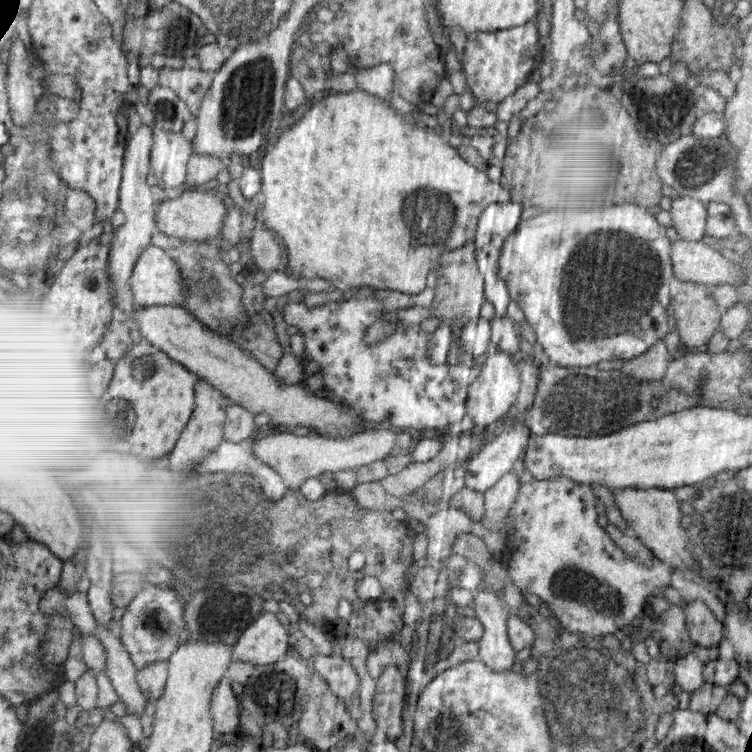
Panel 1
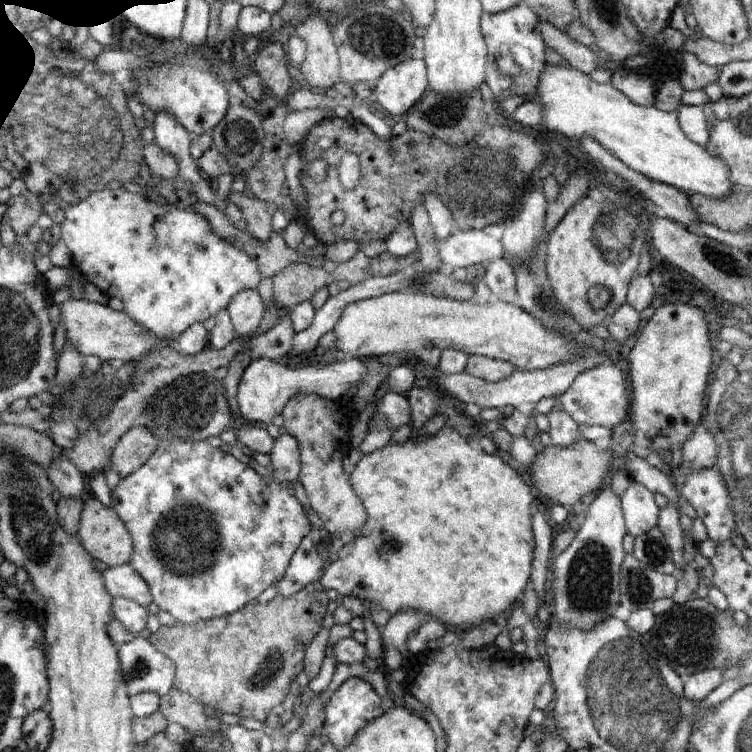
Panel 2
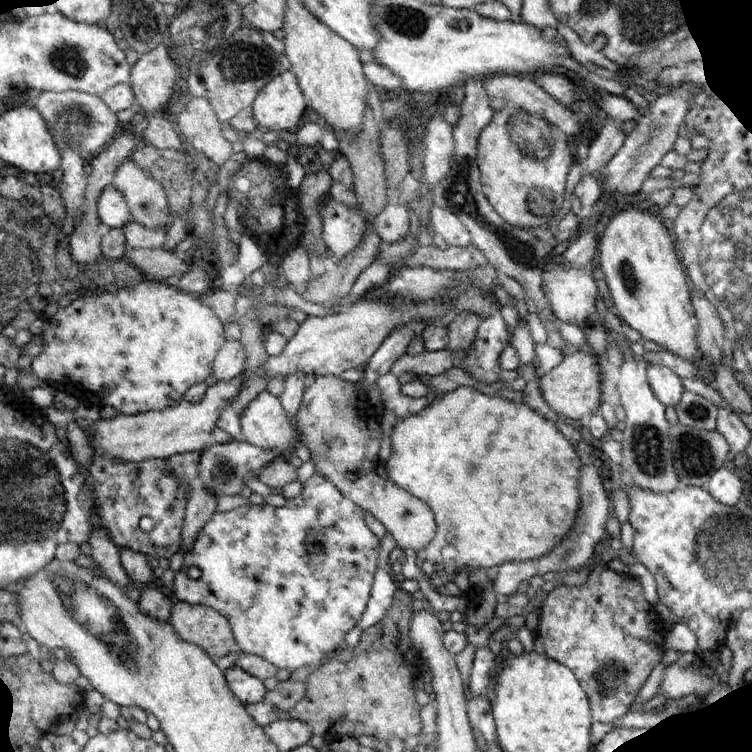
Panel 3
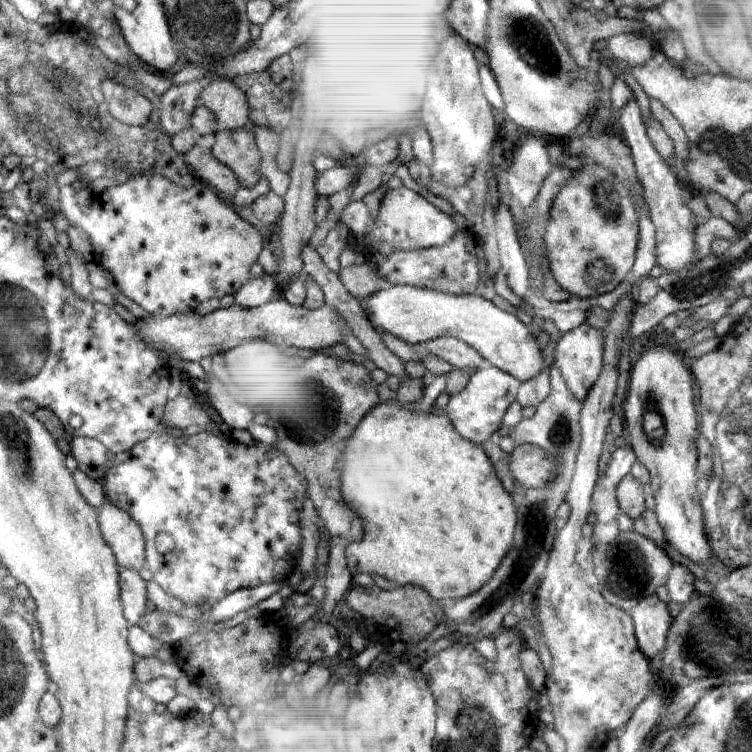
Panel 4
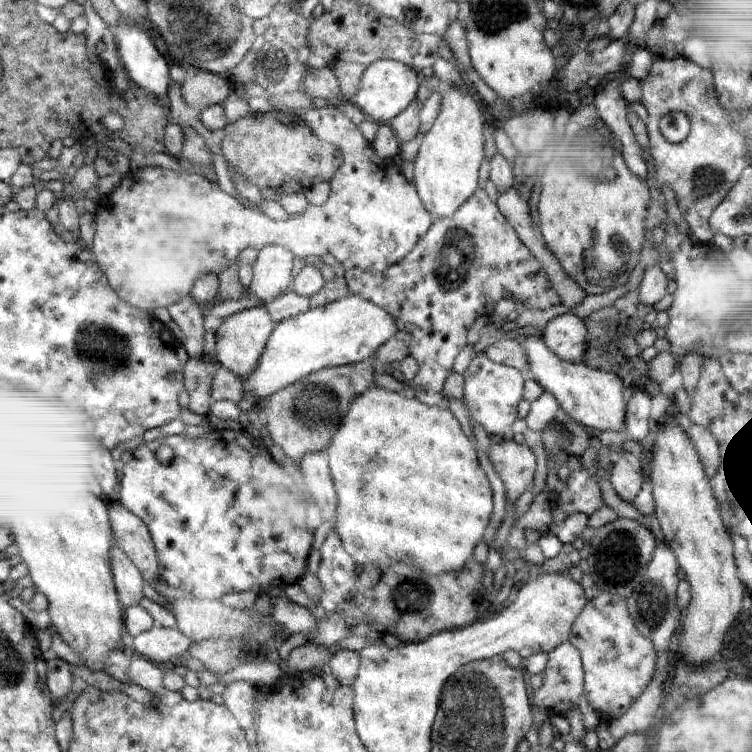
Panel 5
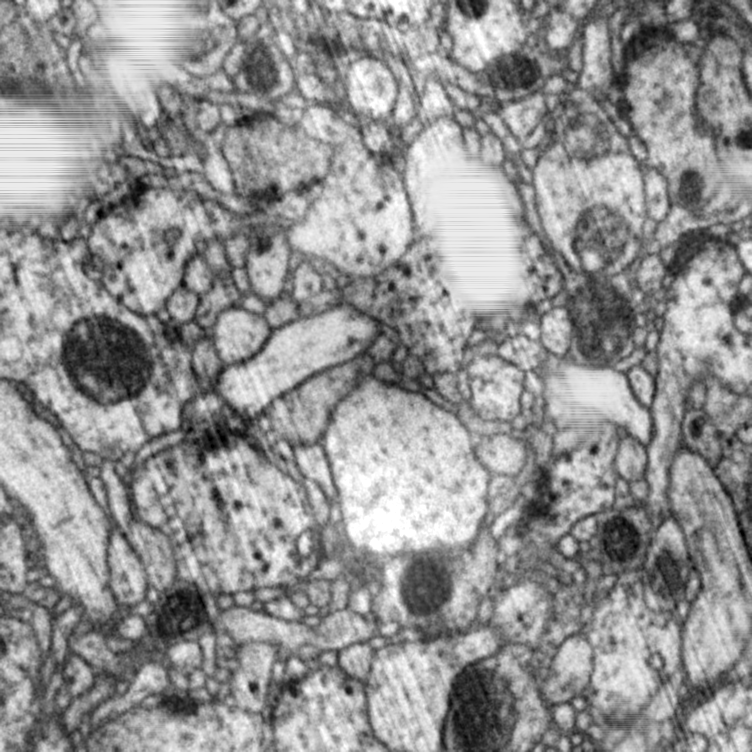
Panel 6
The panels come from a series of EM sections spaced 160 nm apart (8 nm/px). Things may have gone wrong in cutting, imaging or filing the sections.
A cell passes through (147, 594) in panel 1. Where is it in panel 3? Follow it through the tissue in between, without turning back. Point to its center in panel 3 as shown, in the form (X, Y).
(345, 6)

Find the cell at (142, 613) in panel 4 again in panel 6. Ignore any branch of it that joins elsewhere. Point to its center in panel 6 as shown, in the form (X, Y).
(129, 578)

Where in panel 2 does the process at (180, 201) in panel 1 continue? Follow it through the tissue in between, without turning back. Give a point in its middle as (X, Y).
(564, 475)

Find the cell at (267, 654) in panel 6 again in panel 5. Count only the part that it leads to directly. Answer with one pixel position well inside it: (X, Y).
(240, 696)

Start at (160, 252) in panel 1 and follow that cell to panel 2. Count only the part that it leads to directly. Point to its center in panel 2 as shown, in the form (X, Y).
(598, 397)

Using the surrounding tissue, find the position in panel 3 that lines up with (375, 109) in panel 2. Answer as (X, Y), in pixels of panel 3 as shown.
(266, 133)

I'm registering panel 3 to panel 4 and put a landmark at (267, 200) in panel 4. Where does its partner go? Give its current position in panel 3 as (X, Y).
(205, 260)

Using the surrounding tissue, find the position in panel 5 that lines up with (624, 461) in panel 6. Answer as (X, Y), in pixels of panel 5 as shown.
(620, 471)

